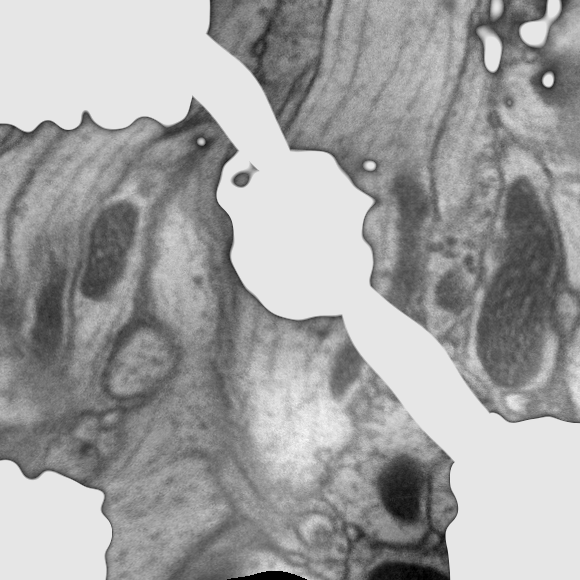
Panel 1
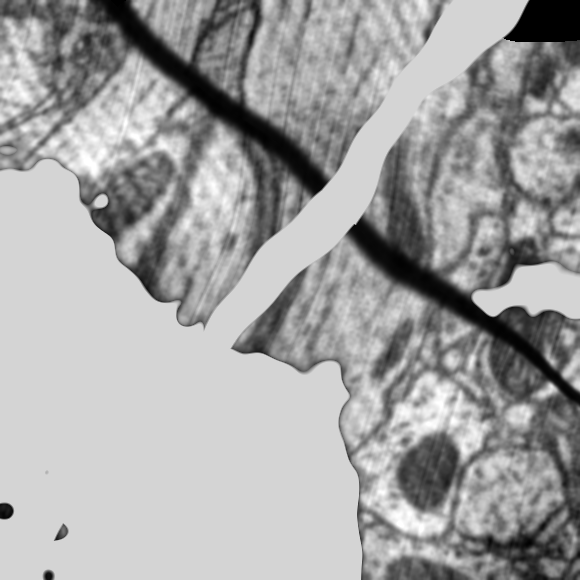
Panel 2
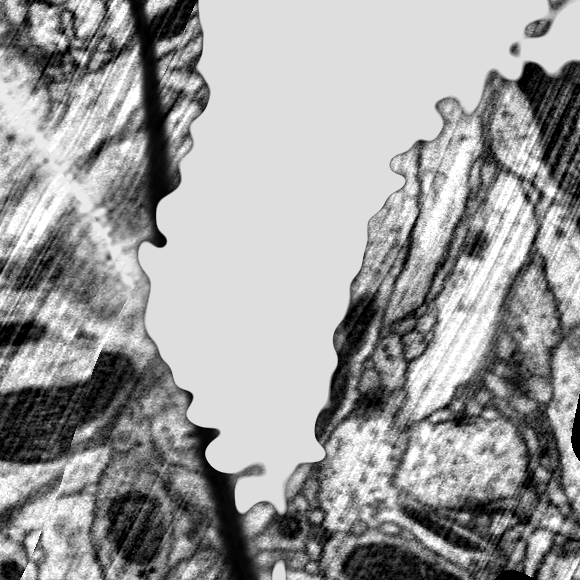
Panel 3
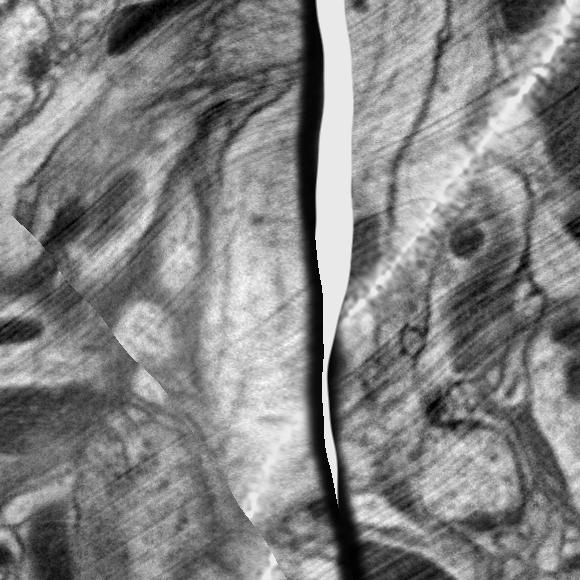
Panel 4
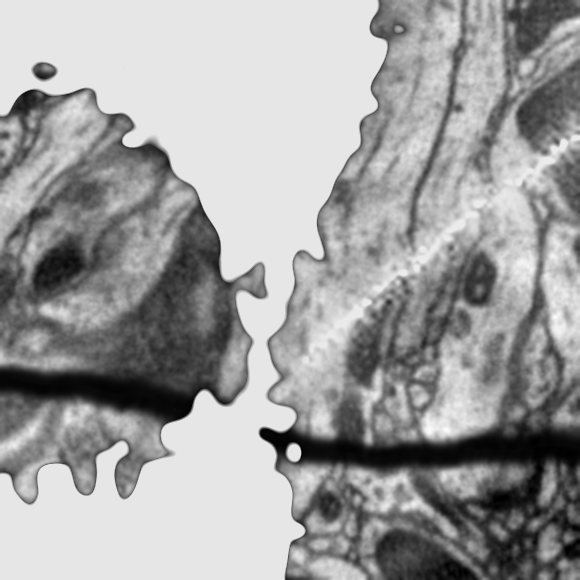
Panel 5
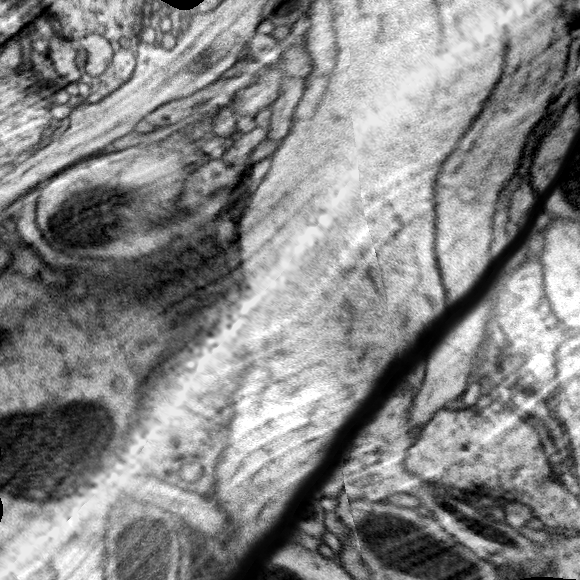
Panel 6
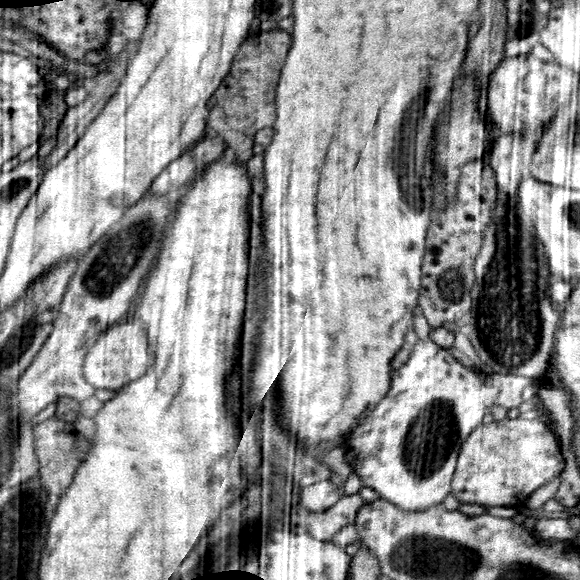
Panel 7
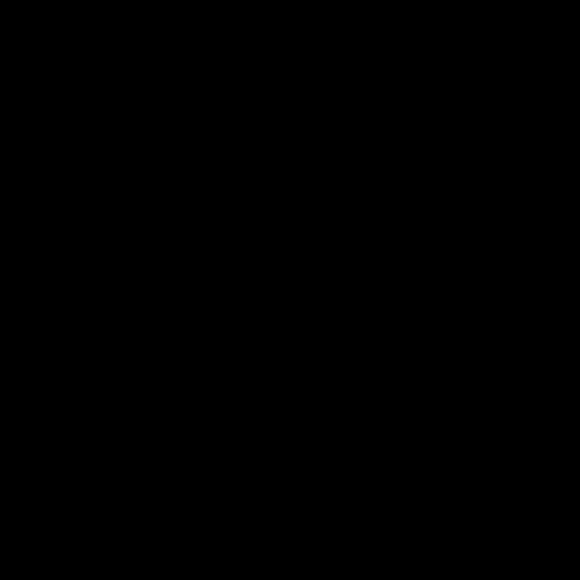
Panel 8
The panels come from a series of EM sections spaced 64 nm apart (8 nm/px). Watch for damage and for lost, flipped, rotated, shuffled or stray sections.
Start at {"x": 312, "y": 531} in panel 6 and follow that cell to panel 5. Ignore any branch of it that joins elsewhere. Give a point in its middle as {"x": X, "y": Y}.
{"x": 329, "y": 513}

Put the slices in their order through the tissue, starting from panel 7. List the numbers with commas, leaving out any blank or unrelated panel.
7, 2, 1, 4, 5, 3, 6

